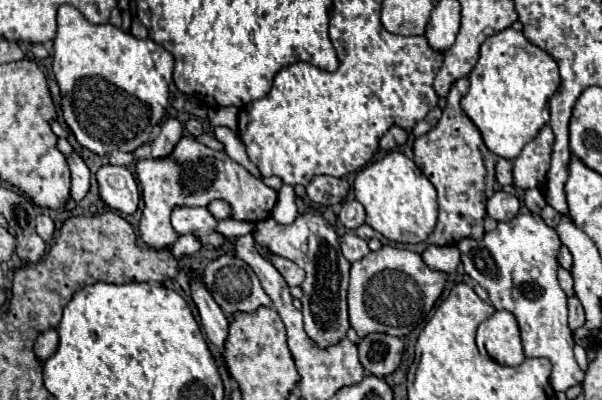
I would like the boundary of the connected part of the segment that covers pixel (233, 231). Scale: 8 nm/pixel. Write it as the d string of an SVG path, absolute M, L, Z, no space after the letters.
M230 218L230 220L222 220L222 222L218 224L218 232L224 234L228 242L236 240L238 236L250 234L252 228L254 228L254 226L252 226L250 222L240 222L240 220L232 220L232 218Z

